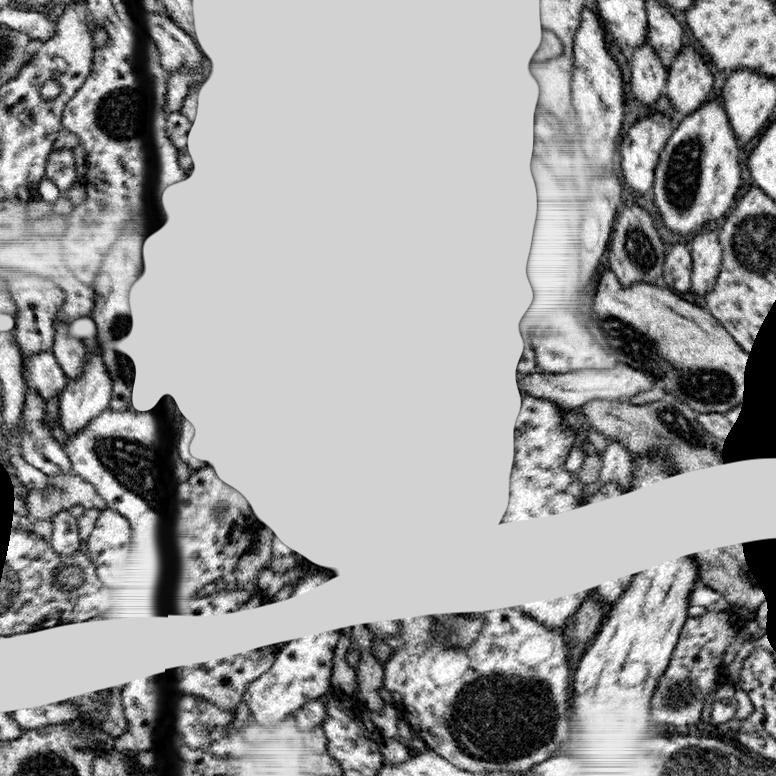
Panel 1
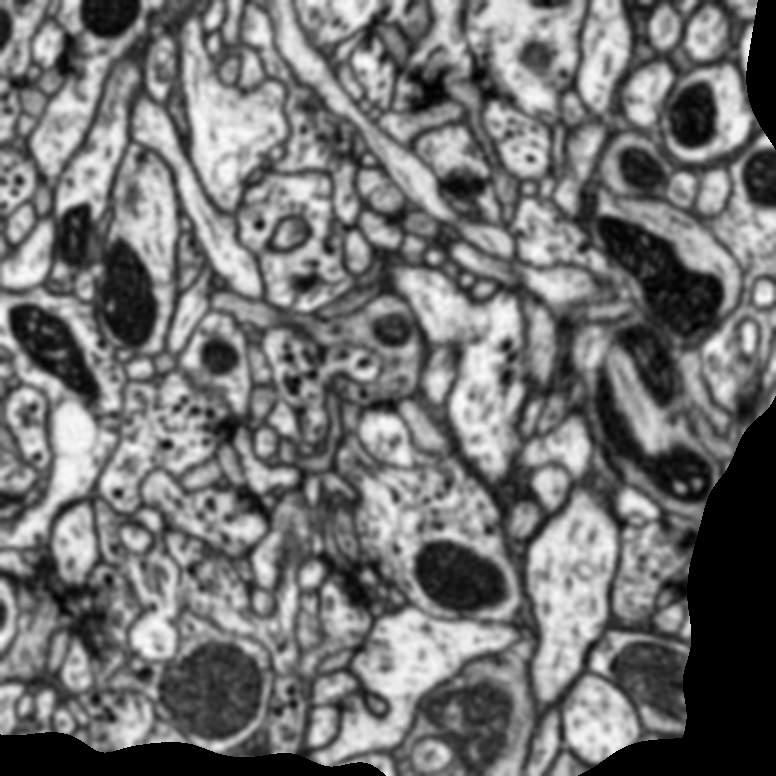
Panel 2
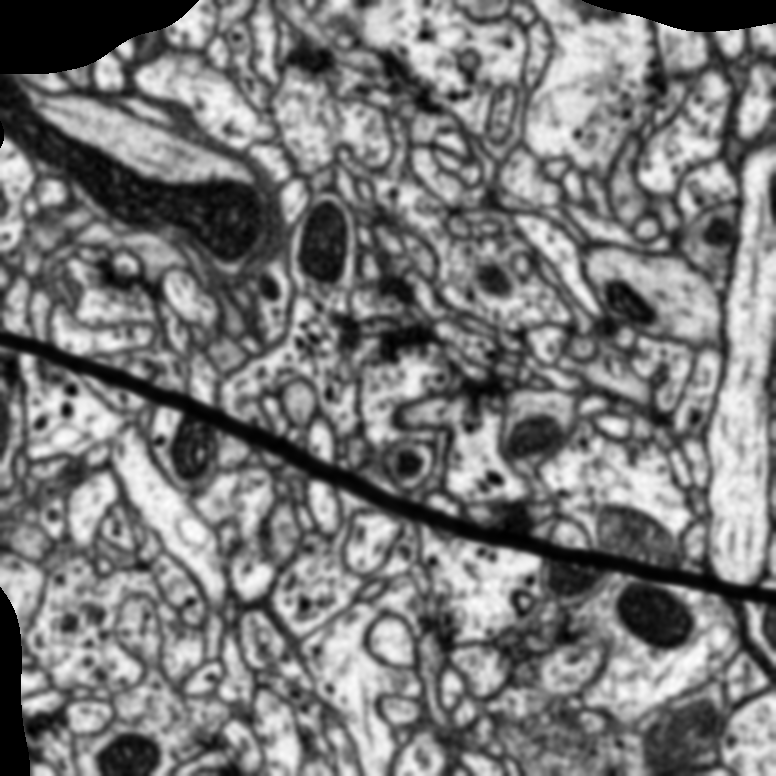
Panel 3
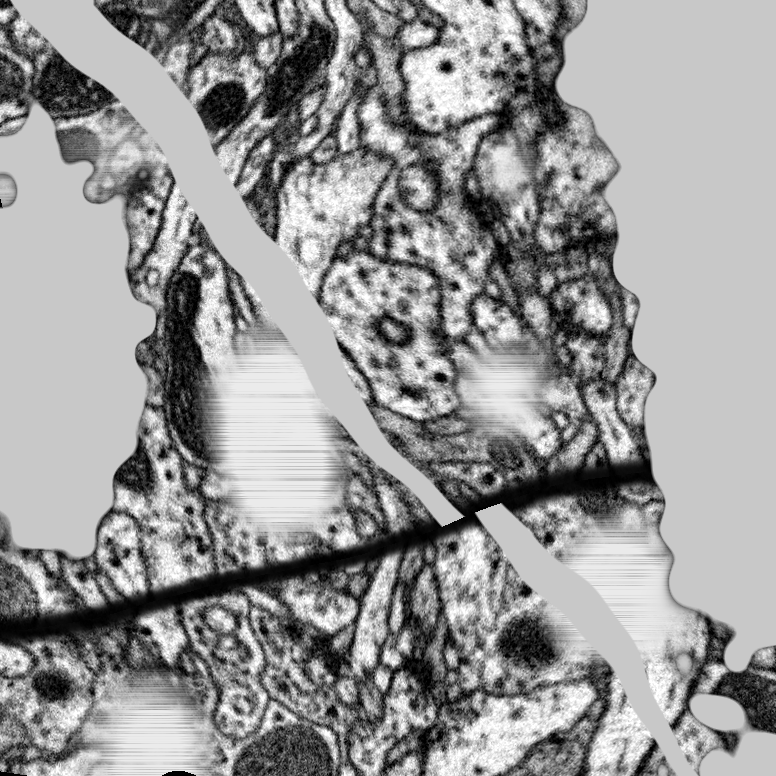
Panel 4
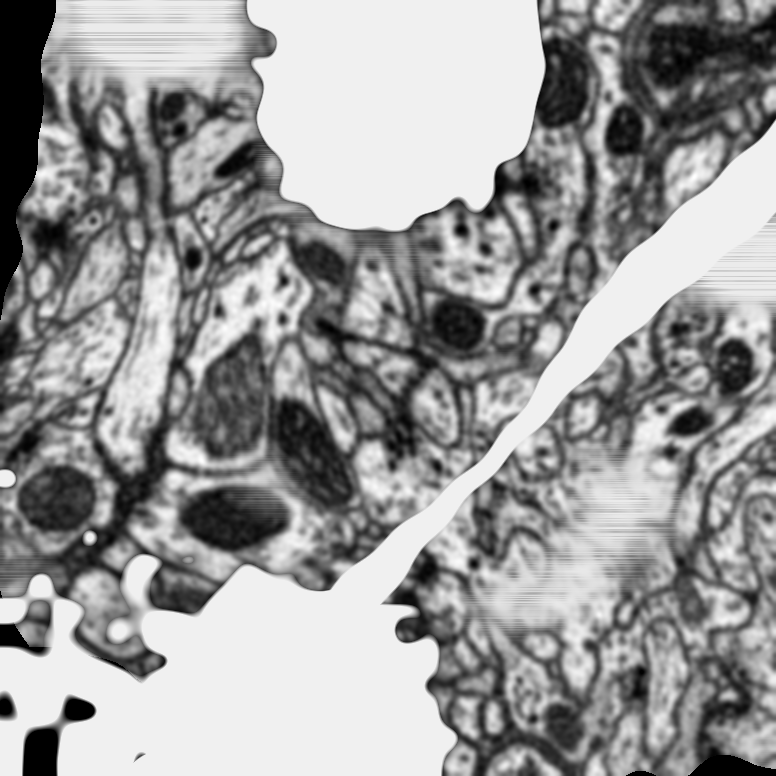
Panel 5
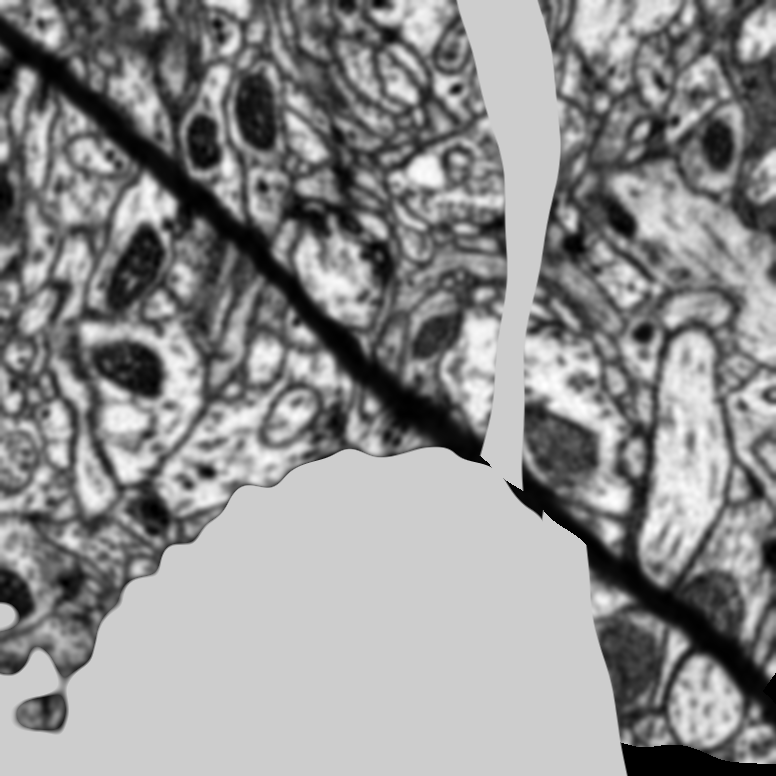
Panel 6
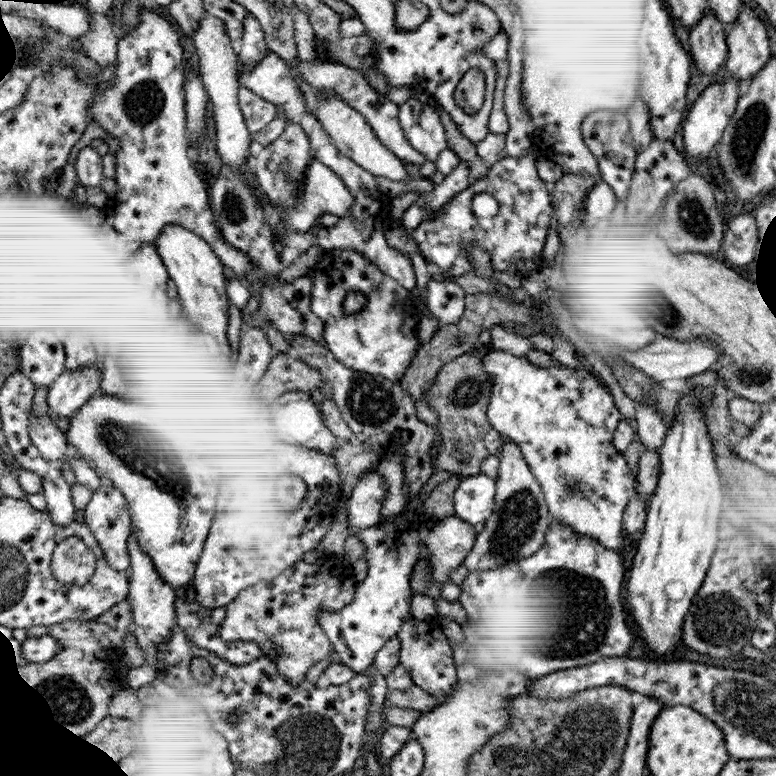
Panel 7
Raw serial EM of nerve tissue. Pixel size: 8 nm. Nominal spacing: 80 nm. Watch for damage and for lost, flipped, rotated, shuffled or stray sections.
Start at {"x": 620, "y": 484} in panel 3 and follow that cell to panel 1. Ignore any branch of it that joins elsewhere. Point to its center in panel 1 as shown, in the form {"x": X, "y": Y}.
{"x": 519, "y": 447}

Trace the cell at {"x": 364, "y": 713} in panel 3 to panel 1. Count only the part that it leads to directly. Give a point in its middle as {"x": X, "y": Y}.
{"x": 219, "y": 666}

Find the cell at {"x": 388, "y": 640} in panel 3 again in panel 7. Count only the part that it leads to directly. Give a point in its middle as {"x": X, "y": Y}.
{"x": 394, "y": 546}

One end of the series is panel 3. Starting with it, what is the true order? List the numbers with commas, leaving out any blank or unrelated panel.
3, 5, 6, 7, 1, 2, 4

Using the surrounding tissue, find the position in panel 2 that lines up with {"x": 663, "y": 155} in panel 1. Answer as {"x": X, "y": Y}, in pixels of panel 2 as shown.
{"x": 675, "y": 90}

